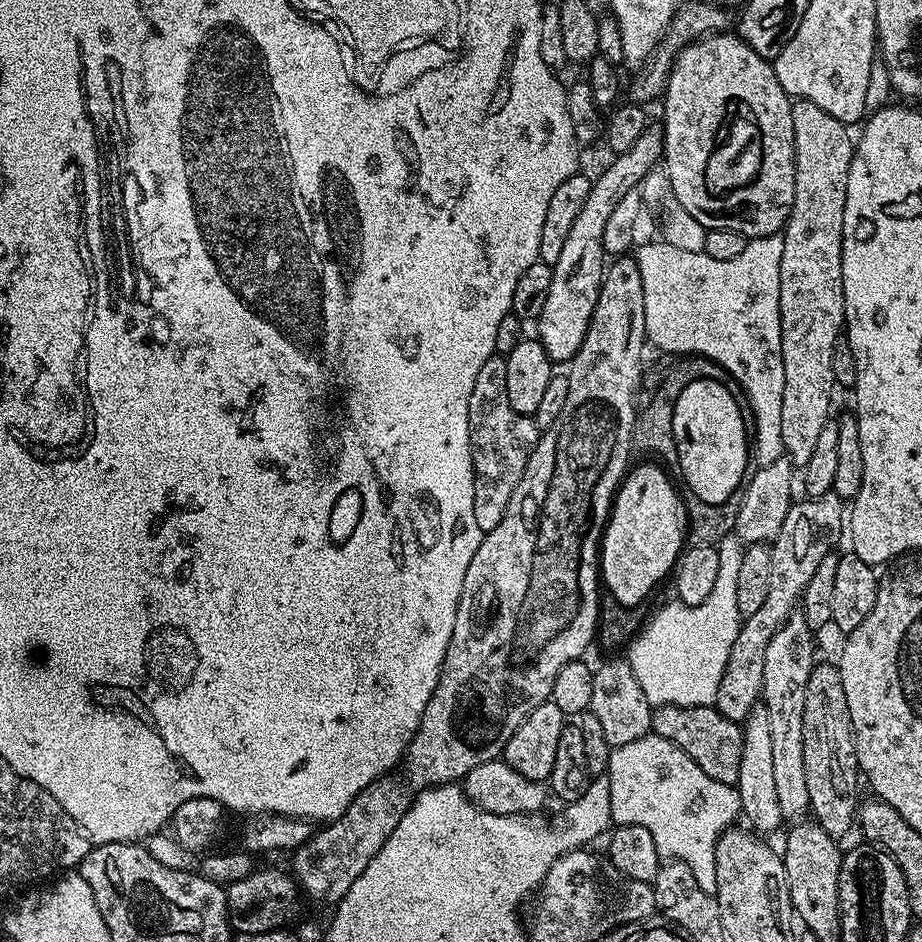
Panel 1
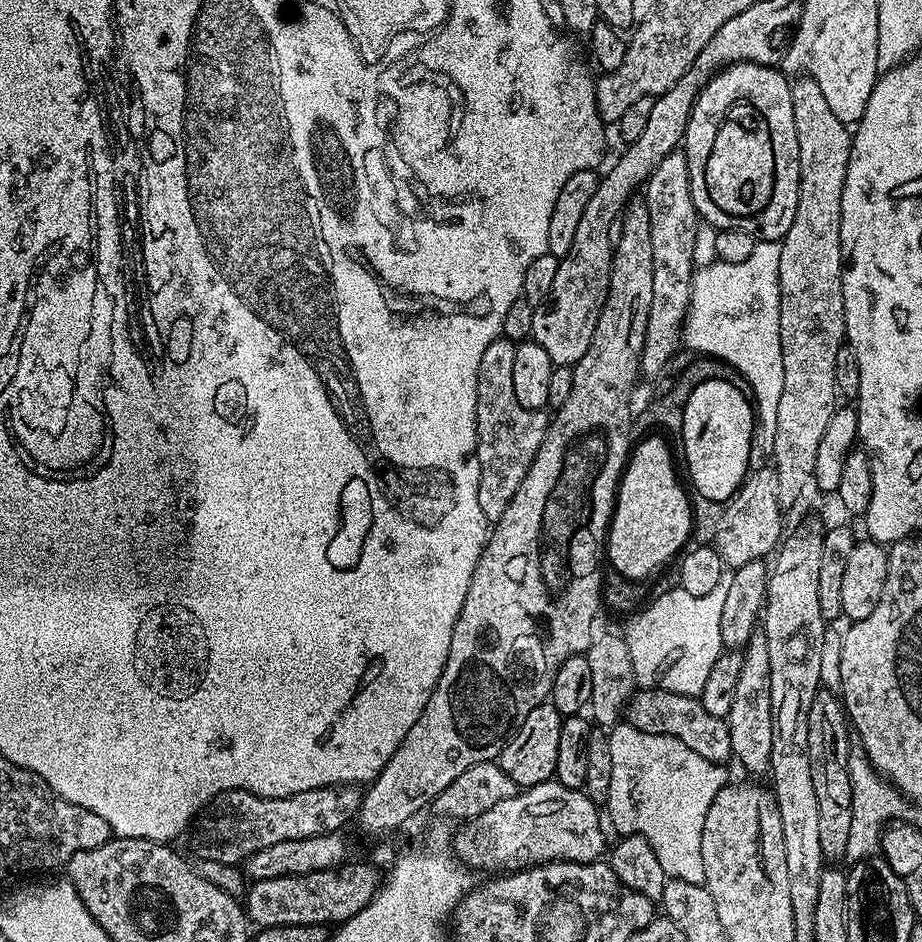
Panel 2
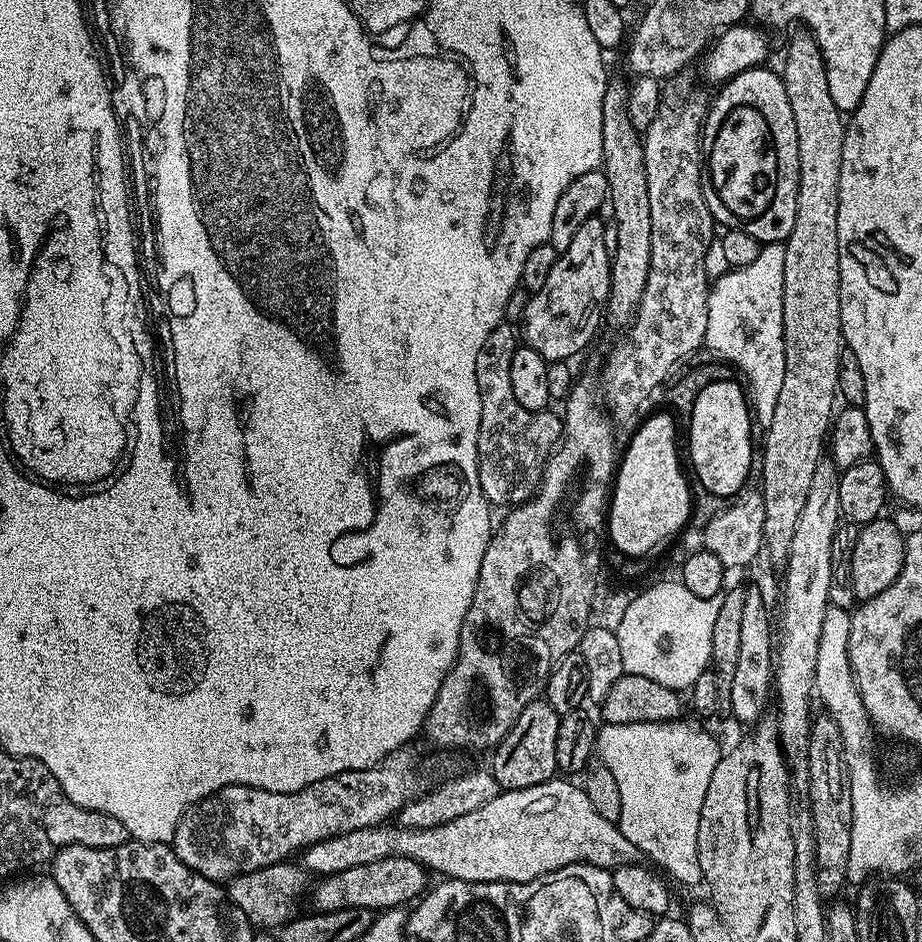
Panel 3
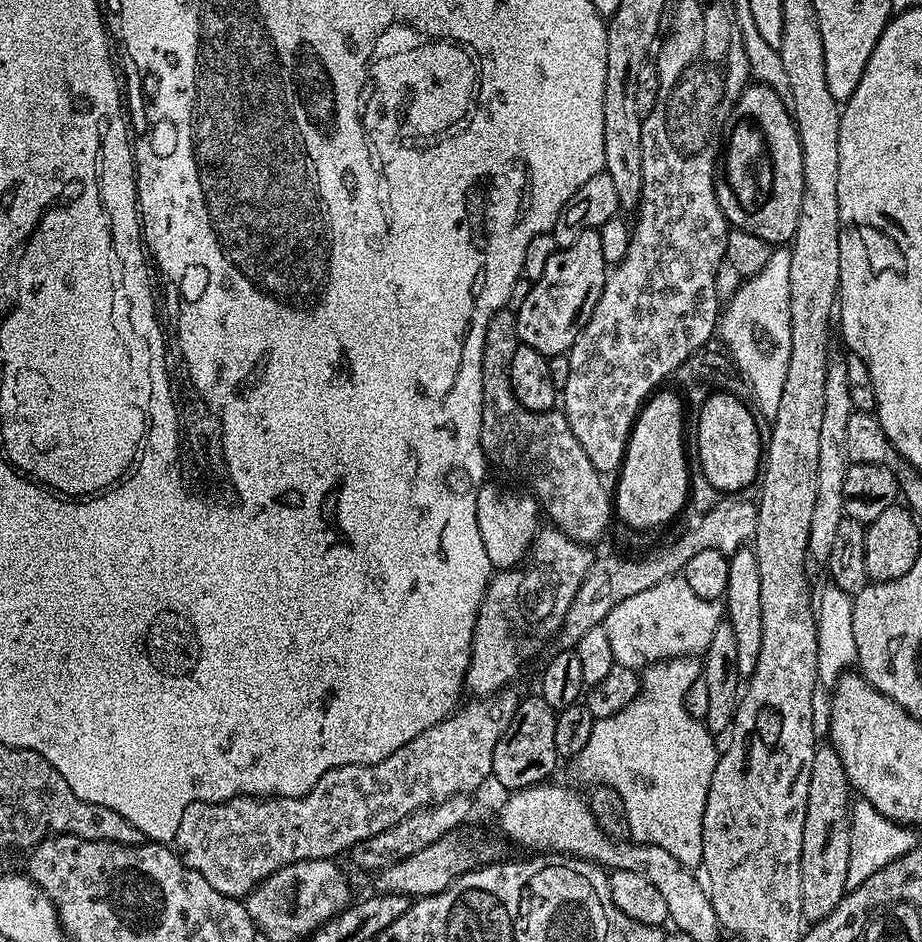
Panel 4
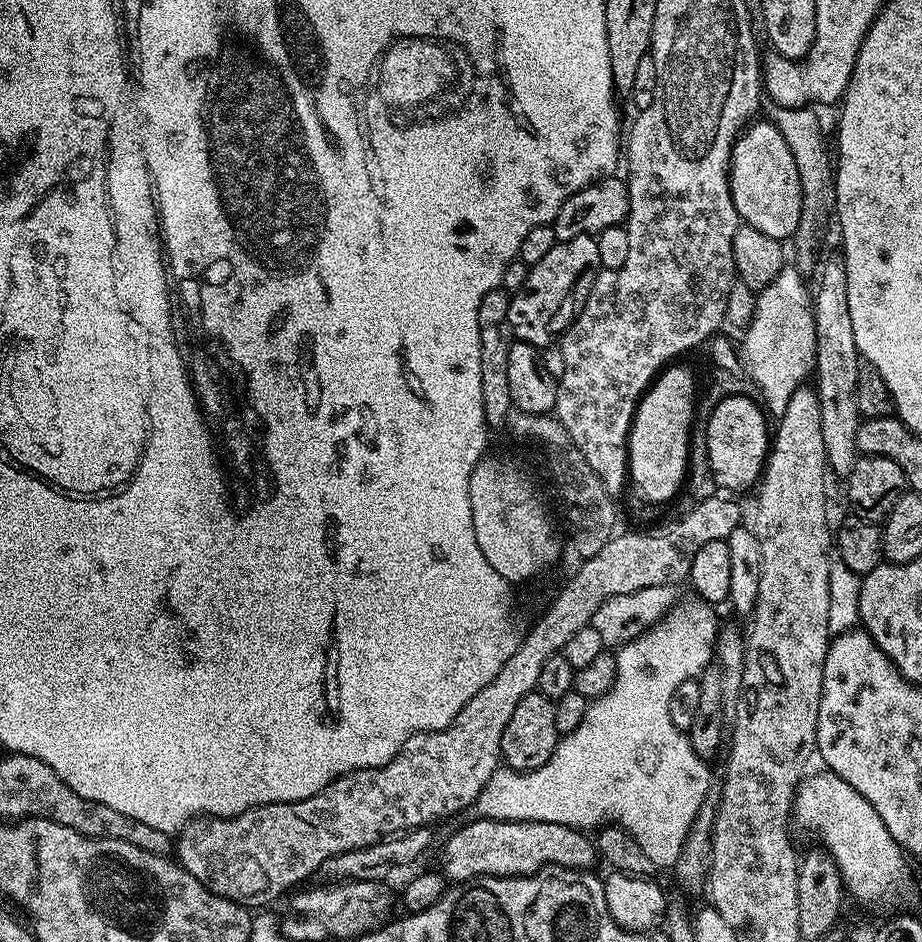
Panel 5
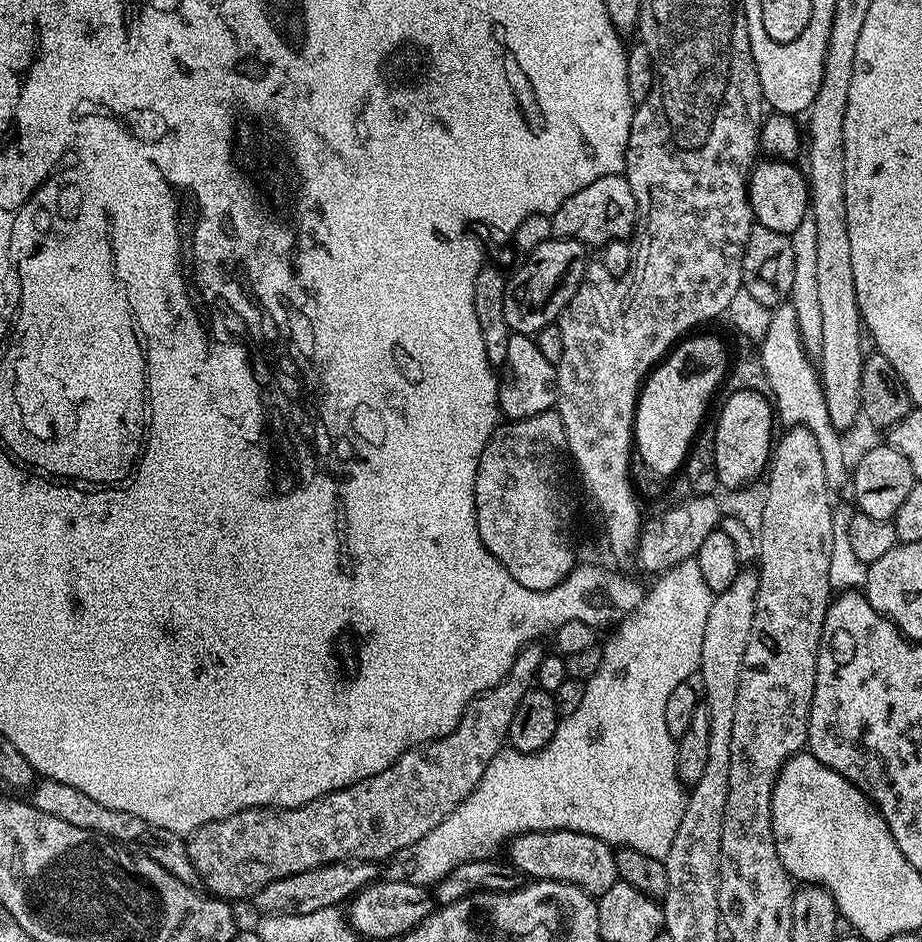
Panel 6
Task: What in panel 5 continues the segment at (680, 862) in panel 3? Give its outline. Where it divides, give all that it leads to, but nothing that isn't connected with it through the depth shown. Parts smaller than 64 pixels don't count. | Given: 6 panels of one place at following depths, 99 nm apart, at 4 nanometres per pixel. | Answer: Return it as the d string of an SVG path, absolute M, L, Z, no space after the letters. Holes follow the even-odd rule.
M699 598L691 599L681 599L673 604L672 609L649 632L644 632L638 638L621 644L619 648L615 649L616 677L614 678L614 686L610 686L607 694L589 703L586 710L586 718L582 718L578 730L561 735L557 739L554 754L550 754L547 762L542 766L538 766L532 772L515 772L507 766L501 766L496 769L496 773L490 778L487 786L482 789L474 805L475 811L480 811L477 813L483 819L558 822L562 826L570 826L571 828L579 828L581 830L596 830L601 826L607 825L609 822L615 822L637 840L638 844L642 846L642 850L646 852L647 857L650 858L650 861L655 864L657 869L675 869L678 858L682 854L682 846L688 837L690 826L694 822L698 810L702 810L704 801L709 799L710 792L708 790L712 786L712 772L708 769L711 768L709 761L698 758L698 754L694 754L694 746L690 746L688 734L686 732L679 732L674 726L673 720L670 719L670 697L674 694L674 690L678 690L678 686L682 686L682 682L699 678L704 673L705 668L713 663L716 651L716 633L718 631L718 623L716 624L717 609L713 605L704 603Z

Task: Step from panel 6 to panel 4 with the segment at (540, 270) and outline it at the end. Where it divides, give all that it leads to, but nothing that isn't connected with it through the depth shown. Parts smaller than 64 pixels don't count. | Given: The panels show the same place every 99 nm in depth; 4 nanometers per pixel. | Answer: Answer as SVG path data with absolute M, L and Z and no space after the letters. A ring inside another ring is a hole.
M588 228L575 233L565 248L561 248L546 262L542 278L531 281L520 308L515 309L518 338L521 344L538 350L543 356L563 356L590 322L598 298L602 298L604 282L610 266L602 258L602 238L599 231Z

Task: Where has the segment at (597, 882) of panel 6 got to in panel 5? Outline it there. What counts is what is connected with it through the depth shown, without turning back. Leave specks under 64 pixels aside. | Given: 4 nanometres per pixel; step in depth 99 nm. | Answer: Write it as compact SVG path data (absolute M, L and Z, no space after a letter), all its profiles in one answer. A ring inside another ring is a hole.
M475 819L462 825L440 852L438 868L449 882L475 880L478 876L532 876L551 864L588 870L598 860L593 837L579 828L537 820Z

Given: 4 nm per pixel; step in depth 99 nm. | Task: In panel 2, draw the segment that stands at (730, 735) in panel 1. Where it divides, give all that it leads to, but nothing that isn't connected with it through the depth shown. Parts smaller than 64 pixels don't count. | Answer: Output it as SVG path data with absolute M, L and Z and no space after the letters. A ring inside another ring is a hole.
M640 688L628 702L626 723L646 734L678 738L678 742L686 742L694 754L702 754L702 758L715 764L724 764L733 759L727 719L709 714L706 706L702 706L695 696L674 694L661 688Z

